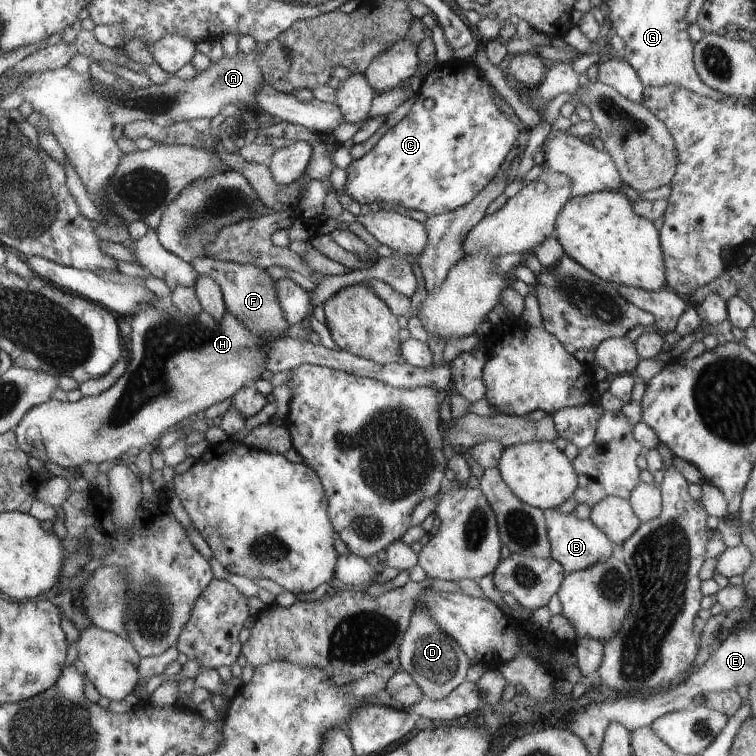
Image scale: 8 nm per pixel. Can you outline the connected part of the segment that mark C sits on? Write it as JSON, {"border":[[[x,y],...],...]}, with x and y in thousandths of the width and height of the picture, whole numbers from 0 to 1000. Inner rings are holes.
{"border":[[[601,77],[589,83],[578,83],[573,91],[567,93],[566,98],[560,103],[558,112],[553,122],[553,132],[548,135],[546,140],[542,140],[540,151],[536,152],[529,161],[520,167],[497,190],[489,201],[483,204],[476,210],[467,210],[463,218],[459,221],[459,245],[458,255],[463,257],[468,265],[475,267],[483,275],[497,274],[497,265],[503,266],[503,274],[509,269],[522,270],[524,272],[532,272],[540,278],[556,278],[556,280],[563,280],[566,286],[585,284],[590,280],[603,278],[608,272],[619,270],[651,235],[653,230],[659,228],[661,220],[665,217],[672,201],[677,198],[677,193],[683,190],[685,185],[685,177],[688,177],[689,167],[683,164],[683,160],[677,156],[672,156],[661,143],[659,143],[659,135],[656,135],[656,123],[653,115],[646,108],[640,94],[634,91],[632,87],[622,82],[619,78]]]}

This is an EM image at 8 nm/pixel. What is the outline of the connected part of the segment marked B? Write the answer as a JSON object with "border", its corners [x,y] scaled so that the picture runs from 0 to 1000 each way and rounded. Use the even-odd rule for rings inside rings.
{"border":[[[731,673],[718,675],[722,688],[724,706],[729,718],[729,738],[739,742],[747,750],[747,759],[763,754],[783,751],[799,741],[807,741],[817,720],[812,720],[802,705],[796,704],[780,687],[770,688],[758,679],[741,679]]]}

